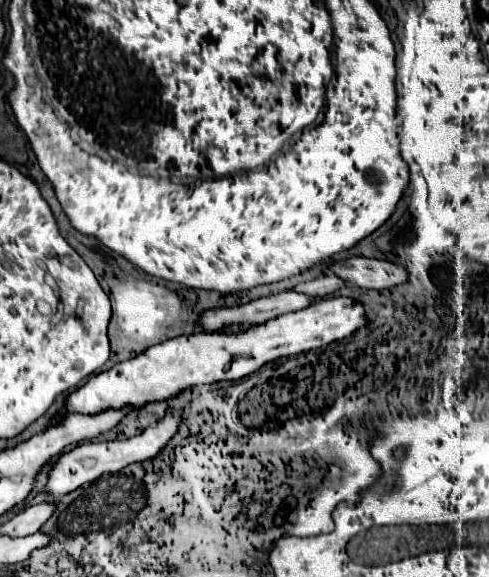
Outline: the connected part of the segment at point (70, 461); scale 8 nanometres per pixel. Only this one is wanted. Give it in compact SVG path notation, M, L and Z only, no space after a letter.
M180 415L174 417L164 417L160 419L154 427L144 429L144 433L132 437L132 439L122 439L122 441L106 441L106 443L84 443L74 447L68 453L62 453L48 469L48 483L44 487L44 493L48 495L56 495L60 497L60 491L74 491L76 487L90 483L94 479L98 479L100 475L108 475L108 473L116 473L120 469L124 469L130 463L136 461L144 461L144 459L152 459L158 455L158 451L172 439L172 435L178 431L178 423L180 423Z

